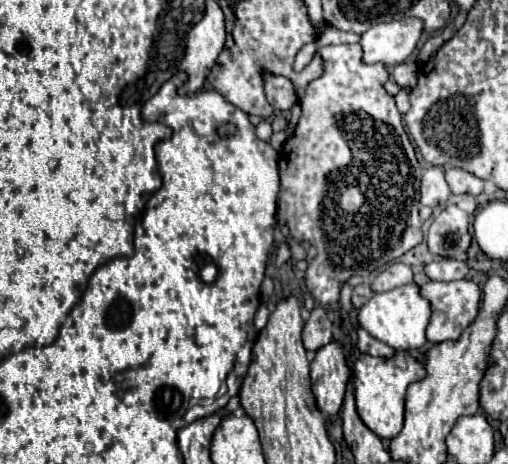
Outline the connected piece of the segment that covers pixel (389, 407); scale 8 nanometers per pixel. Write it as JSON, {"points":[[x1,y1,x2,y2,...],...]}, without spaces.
{"points":[[396,352,394,358,374,358,362,354,354,362,354,398,362,422,380,438,394,438,404,424,404,394,408,384,426,376,424,366,408,352]]}

